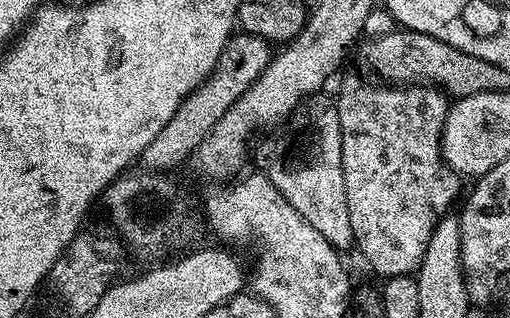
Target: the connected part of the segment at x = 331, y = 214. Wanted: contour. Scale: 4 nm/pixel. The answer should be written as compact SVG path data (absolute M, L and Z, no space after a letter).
M326 94L309 97L310 132L302 140L278 140L275 144L262 144L258 148L257 167L265 171L276 190L284 194L288 206L312 226L320 230L326 241L334 248L345 250L354 244L352 218L348 218L348 198L344 190L342 169L342 135L338 105Z

